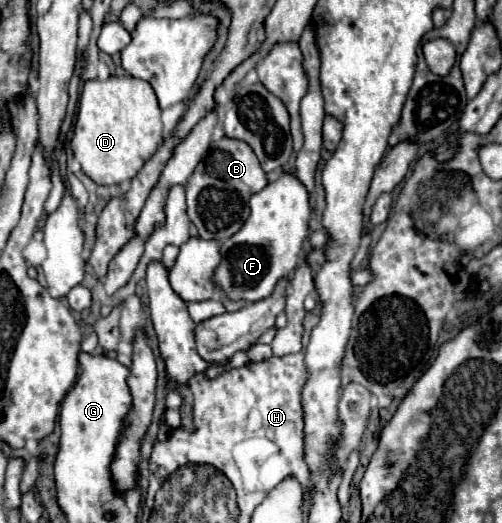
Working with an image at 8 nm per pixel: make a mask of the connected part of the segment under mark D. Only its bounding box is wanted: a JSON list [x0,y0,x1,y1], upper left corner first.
[71,77,163,185]

